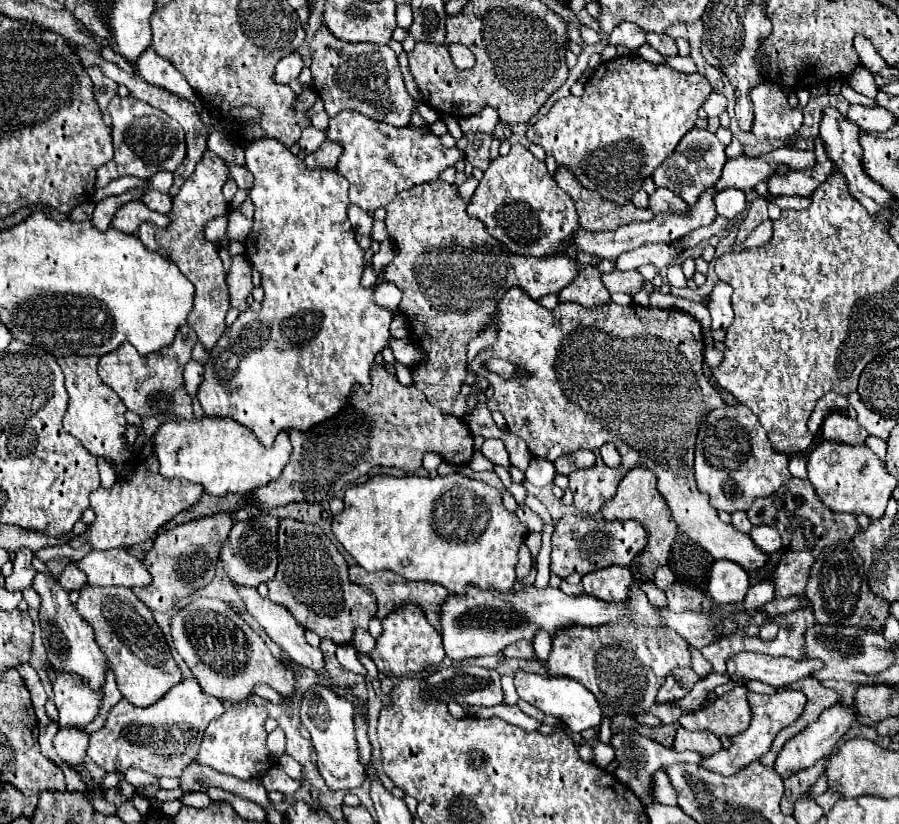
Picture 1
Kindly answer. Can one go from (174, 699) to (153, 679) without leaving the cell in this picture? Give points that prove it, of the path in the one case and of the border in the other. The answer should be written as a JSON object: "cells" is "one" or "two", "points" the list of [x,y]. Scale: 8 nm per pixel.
{"cells":"two","points":[[123,699],[138,707],[152,706],[161,700],[173,686],[182,682],[182,680]]}

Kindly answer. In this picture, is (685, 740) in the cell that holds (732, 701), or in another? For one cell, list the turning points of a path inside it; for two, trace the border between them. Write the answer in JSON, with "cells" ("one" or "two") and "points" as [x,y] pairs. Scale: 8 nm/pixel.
{"cells":"two","points":[[681,727],[686,728],[690,731],[704,730],[714,732],[718,737],[720,737]]}

